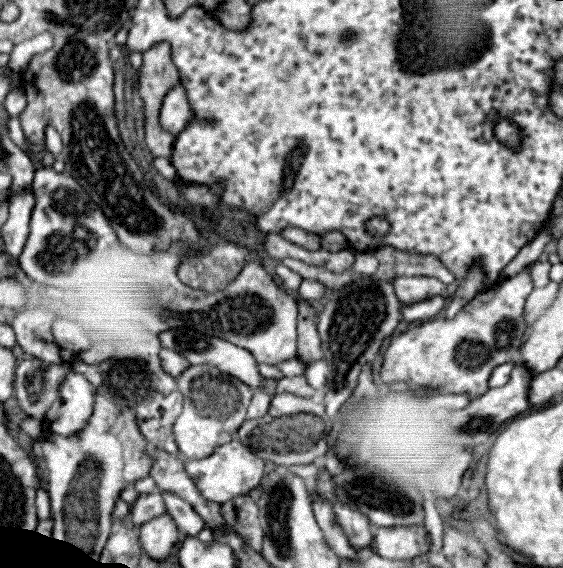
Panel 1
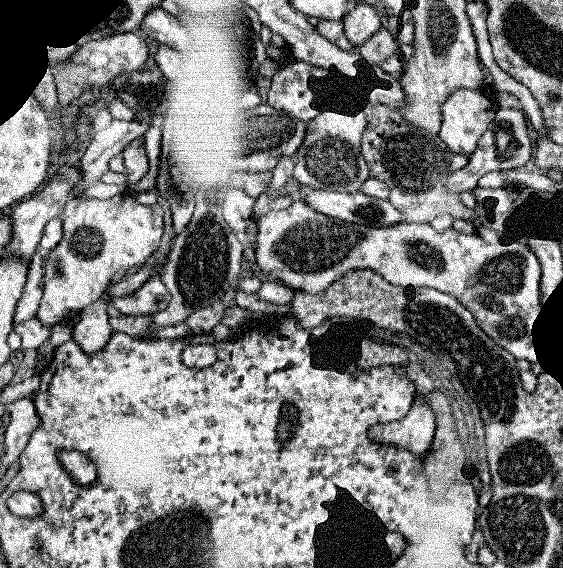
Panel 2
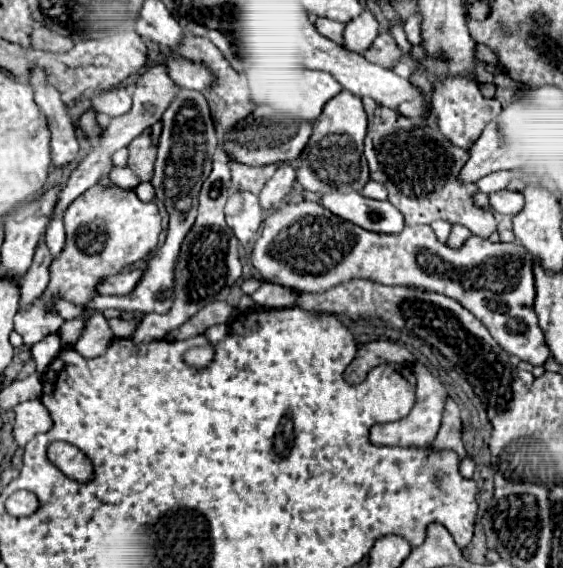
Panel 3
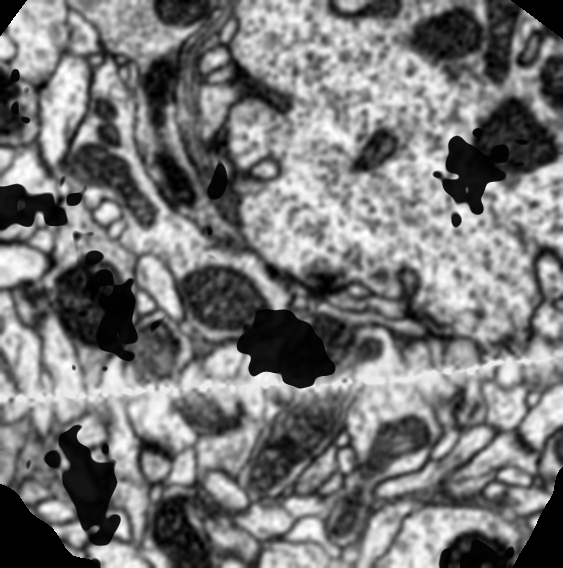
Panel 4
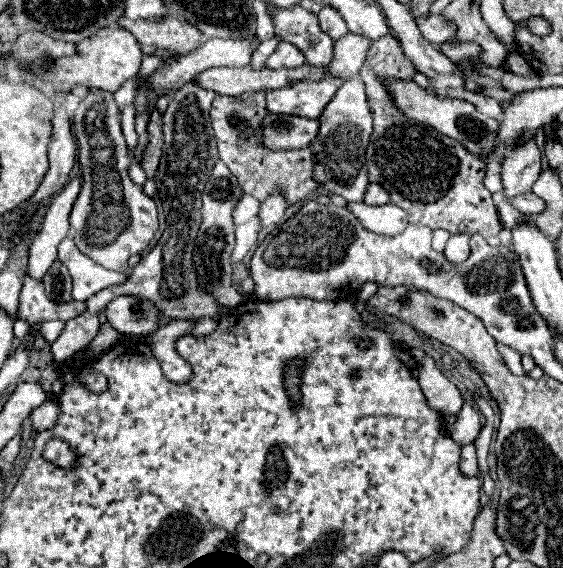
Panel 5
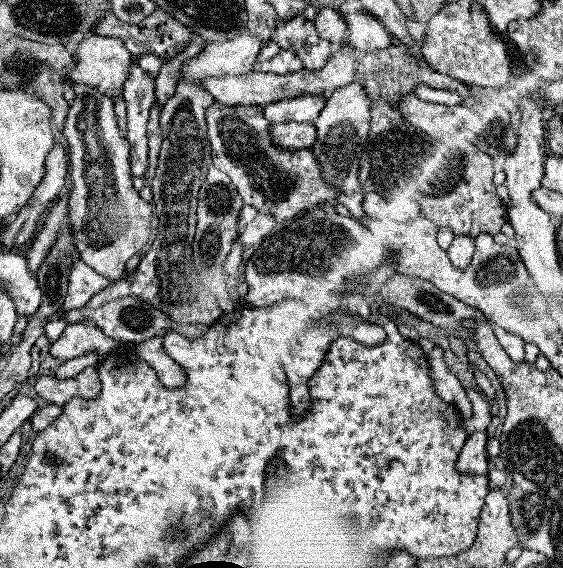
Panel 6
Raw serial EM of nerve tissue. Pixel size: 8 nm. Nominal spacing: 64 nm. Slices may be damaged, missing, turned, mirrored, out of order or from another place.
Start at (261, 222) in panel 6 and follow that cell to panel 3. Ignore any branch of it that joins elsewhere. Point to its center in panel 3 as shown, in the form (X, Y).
(276, 192)

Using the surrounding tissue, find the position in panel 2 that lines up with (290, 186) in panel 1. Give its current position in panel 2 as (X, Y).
(290, 382)

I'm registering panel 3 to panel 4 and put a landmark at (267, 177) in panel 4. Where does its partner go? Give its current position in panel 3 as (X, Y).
(350, 367)

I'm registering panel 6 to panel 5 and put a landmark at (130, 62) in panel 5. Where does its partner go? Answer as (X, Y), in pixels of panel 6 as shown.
(124, 68)

